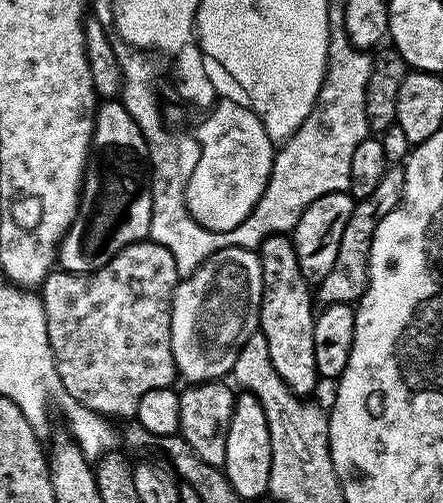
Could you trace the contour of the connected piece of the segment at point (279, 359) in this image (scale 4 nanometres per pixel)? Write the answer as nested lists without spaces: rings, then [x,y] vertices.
[[[271,234],[258,247],[260,263],[262,264],[262,288],[264,295],[260,301],[260,325],[259,333],[266,336],[266,345],[270,347],[270,364],[274,364],[274,372],[282,376],[285,382],[295,394],[308,396],[318,383],[316,361],[314,360],[314,294],[298,268],[298,256],[296,249],[288,234]]]

